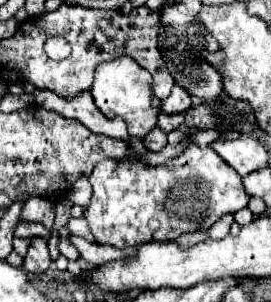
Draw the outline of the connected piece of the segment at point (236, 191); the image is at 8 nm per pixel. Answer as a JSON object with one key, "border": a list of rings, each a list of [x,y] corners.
{"border":[[[189,145],[177,157],[177,161],[165,163],[161,167],[149,167],[143,161],[105,159],[97,163],[89,181],[93,185],[93,199],[83,217],[87,219],[97,243],[107,243],[117,249],[127,249],[151,241],[173,241],[189,231],[205,231],[223,215],[245,209],[251,199],[251,195],[247,195],[243,189],[241,175],[233,167],[225,165],[225,161],[221,161],[221,157],[217,157],[211,147],[197,145]]]}

